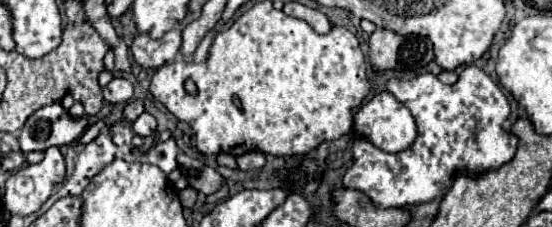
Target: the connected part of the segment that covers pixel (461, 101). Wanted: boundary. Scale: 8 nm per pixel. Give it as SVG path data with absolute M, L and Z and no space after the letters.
M467 66L453 86L443 84L435 74L427 72L411 80L391 78L385 84L385 92L393 94L401 104L409 108L417 122L417 138L407 150L397 154L383 152L381 148L373 146L369 138L357 138L353 142L353 166L343 176L345 188L365 192L377 208L403 208L443 198L459 174L479 178L481 174L507 164L515 156L519 138L507 132L503 126L509 116L509 100L501 92L501 88L491 80L491 76L477 66Z

